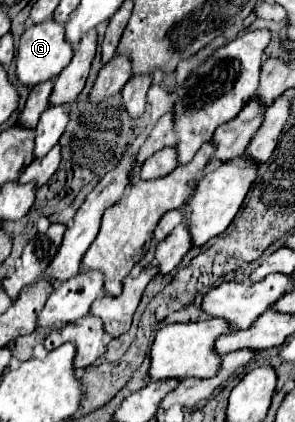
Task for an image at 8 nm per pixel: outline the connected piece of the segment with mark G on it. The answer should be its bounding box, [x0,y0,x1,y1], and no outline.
[16,19,74,87]

